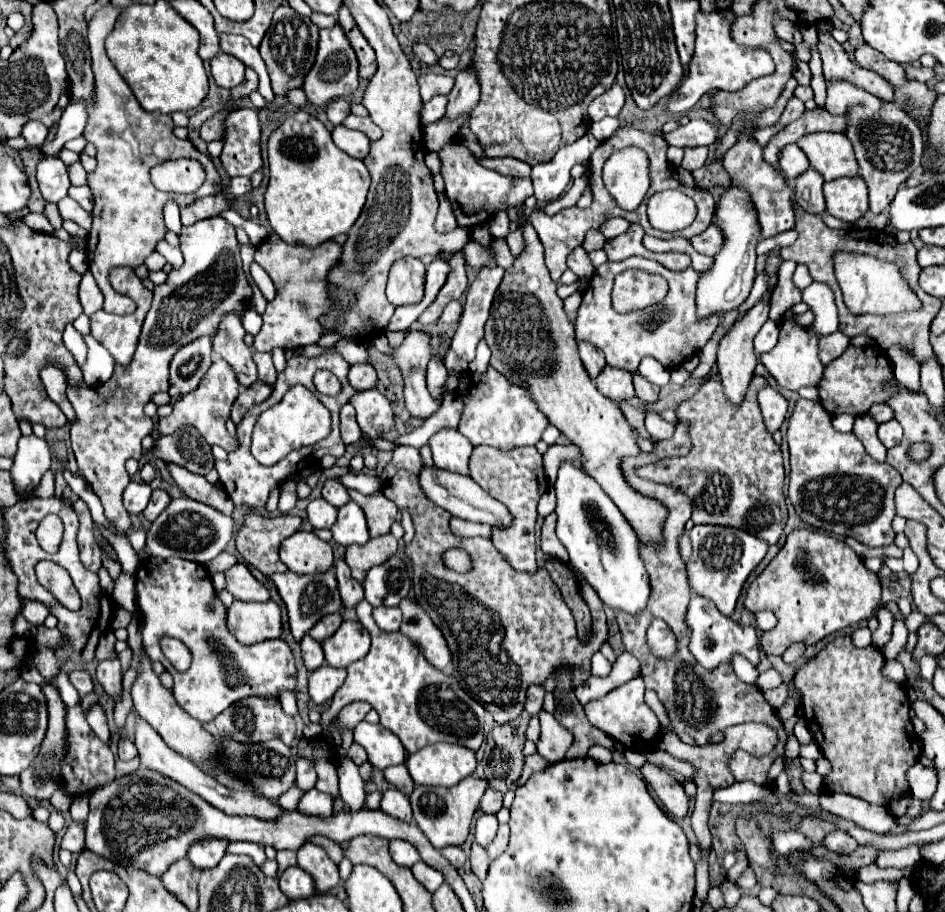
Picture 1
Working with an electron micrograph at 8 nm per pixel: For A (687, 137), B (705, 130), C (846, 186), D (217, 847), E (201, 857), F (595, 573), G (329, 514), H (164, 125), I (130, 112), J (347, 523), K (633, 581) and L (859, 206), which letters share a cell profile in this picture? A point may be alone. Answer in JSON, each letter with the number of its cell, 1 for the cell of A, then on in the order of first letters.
{"A":1,"B":1,"C":2,"D":3,"E":3,"F":4,"G":5,"H":6,"I":6,"J":7,"K":4,"L":2}

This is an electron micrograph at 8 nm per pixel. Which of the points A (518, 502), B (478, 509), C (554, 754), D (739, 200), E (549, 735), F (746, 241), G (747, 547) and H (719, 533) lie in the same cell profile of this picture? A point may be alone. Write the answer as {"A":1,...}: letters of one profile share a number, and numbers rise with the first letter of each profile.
{"A":1,"B":2,"C":3,"D":4,"E":3,"F":4,"G":5,"H":5}

